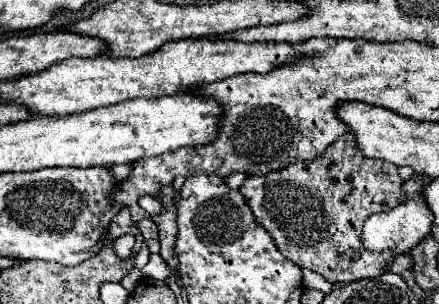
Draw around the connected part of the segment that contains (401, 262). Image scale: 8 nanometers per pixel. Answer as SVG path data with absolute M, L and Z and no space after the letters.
M401 254L394 259L386 269L386 272L395 274L401 274L406 269L410 269L413 266L413 259L410 254Z

